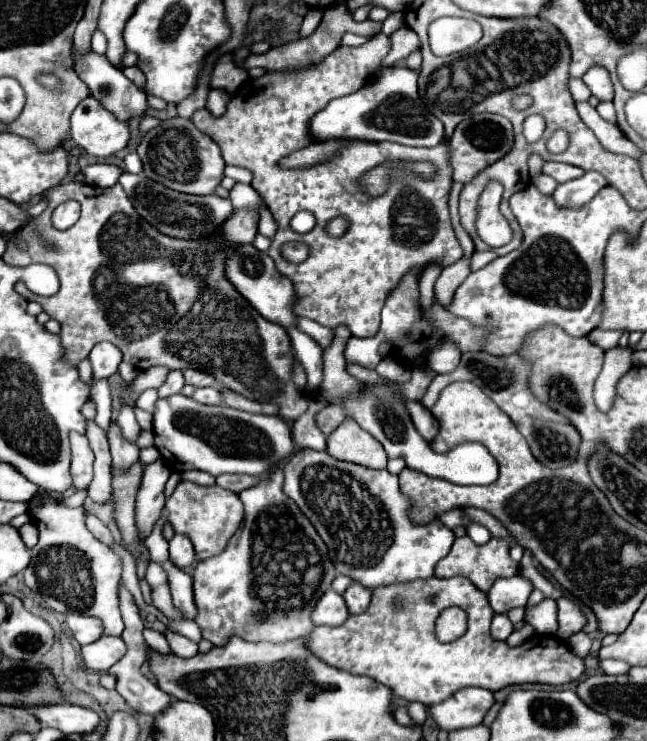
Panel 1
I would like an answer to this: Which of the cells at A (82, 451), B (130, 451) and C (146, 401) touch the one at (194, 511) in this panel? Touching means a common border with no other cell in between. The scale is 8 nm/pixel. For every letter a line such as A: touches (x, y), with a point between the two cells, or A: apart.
A: apart
B: apart
C: apart

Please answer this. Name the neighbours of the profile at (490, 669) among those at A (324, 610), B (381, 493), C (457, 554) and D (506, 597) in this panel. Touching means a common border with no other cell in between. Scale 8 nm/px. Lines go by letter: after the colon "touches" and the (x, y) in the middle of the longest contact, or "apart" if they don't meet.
A: touches (333, 626)
B: touches (403, 582)
C: touches (464, 577)
D: touches (488, 603)

